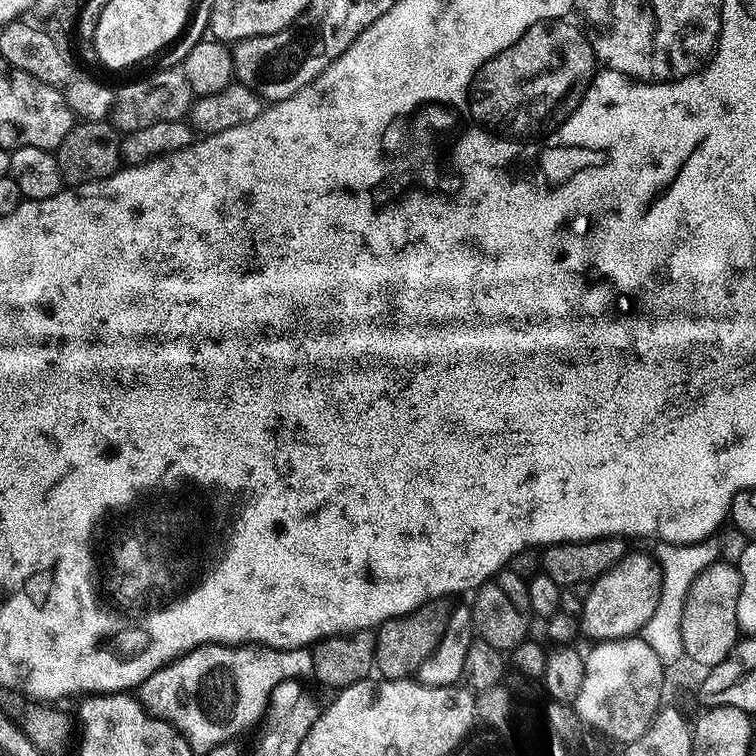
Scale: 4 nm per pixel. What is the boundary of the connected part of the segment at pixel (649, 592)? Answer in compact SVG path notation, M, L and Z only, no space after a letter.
M629 554L606 574L593 580L578 617L578 628L589 636L589 641L627 640L643 633L646 622L654 618L662 590L660 565L651 555Z

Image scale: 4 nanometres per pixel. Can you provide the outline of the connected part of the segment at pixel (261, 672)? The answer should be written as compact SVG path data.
M200 644L176 657L171 663L150 674L138 689L138 699L150 715L172 724L186 738L193 753L206 754L214 746L235 737L242 728L248 727L264 712L272 691L283 680L295 676L308 676L310 652L308 648L266 648L255 644Z

